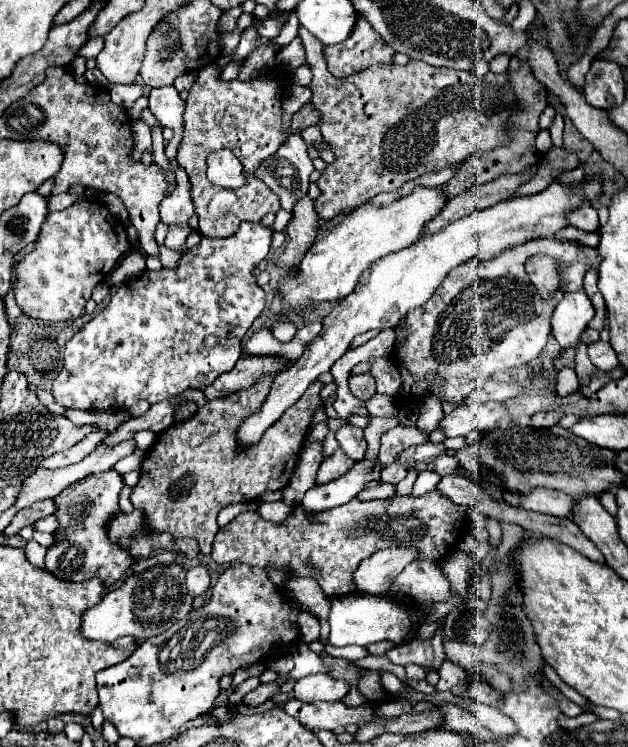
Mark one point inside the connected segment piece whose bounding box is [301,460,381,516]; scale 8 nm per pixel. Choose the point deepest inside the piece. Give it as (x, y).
(324, 497)

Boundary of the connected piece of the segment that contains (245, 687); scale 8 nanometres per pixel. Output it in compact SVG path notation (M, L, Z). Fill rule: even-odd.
M246 680L240 685L238 685L235 690L229 695L228 700L232 704L240 704L243 697L257 688L260 684L260 680Z

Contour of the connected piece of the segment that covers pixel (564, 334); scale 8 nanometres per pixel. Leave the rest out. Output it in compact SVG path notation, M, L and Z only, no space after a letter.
M583 290L567 292L551 318L551 334L561 348L569 348L593 320L595 310Z

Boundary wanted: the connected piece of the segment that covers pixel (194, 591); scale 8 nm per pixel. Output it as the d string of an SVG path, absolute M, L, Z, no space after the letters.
M203 566L191 568L187 572L187 578L185 578L185 588L187 588L189 596L193 596L193 598L201 596L209 588L209 572L207 572L207 568L203 568Z

